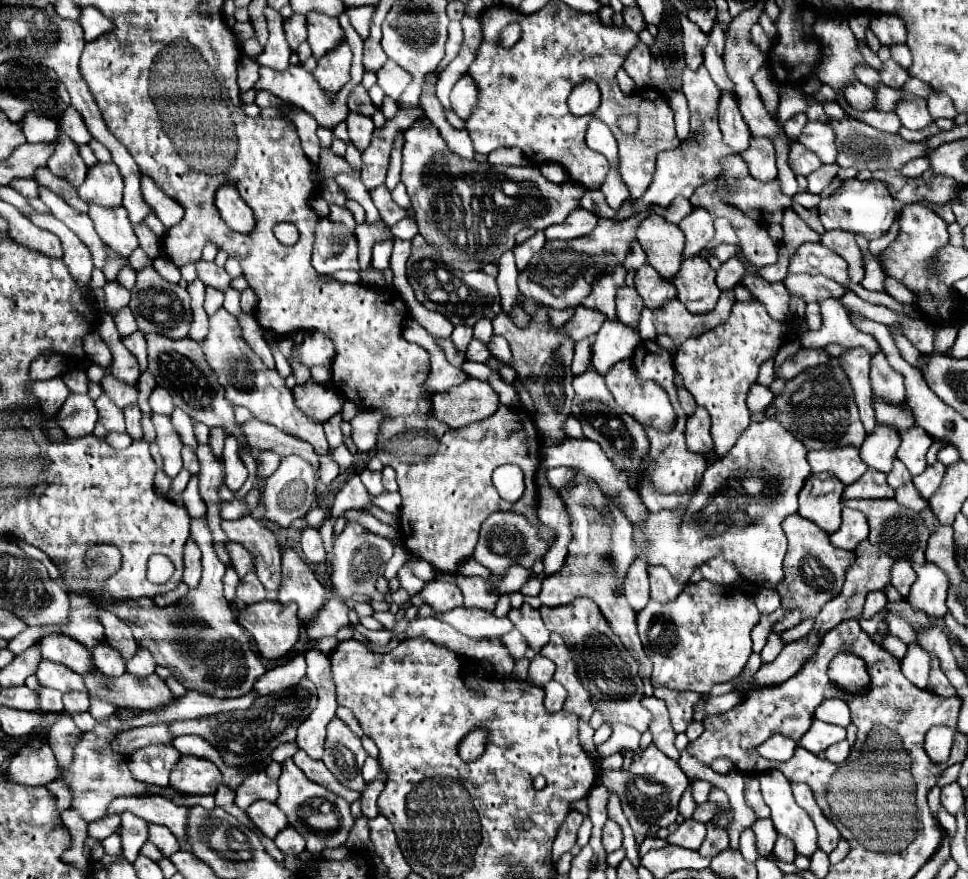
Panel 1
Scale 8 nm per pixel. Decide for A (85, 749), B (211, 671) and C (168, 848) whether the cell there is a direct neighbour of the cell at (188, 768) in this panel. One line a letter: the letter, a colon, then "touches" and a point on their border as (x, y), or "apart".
A: touches (176, 789)
B: apart
C: apart

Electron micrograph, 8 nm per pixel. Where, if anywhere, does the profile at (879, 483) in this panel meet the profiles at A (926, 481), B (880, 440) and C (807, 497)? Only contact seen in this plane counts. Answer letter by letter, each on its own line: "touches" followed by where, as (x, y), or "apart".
A: apart
B: touches (877, 470)
C: touches (841, 493)

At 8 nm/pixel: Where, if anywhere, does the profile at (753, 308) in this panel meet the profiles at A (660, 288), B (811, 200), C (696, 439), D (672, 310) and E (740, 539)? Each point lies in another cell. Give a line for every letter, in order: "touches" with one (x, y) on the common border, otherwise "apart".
A: apart
B: apart
C: touches (710, 425)
D: touches (712, 328)
E: touches (736, 441)

